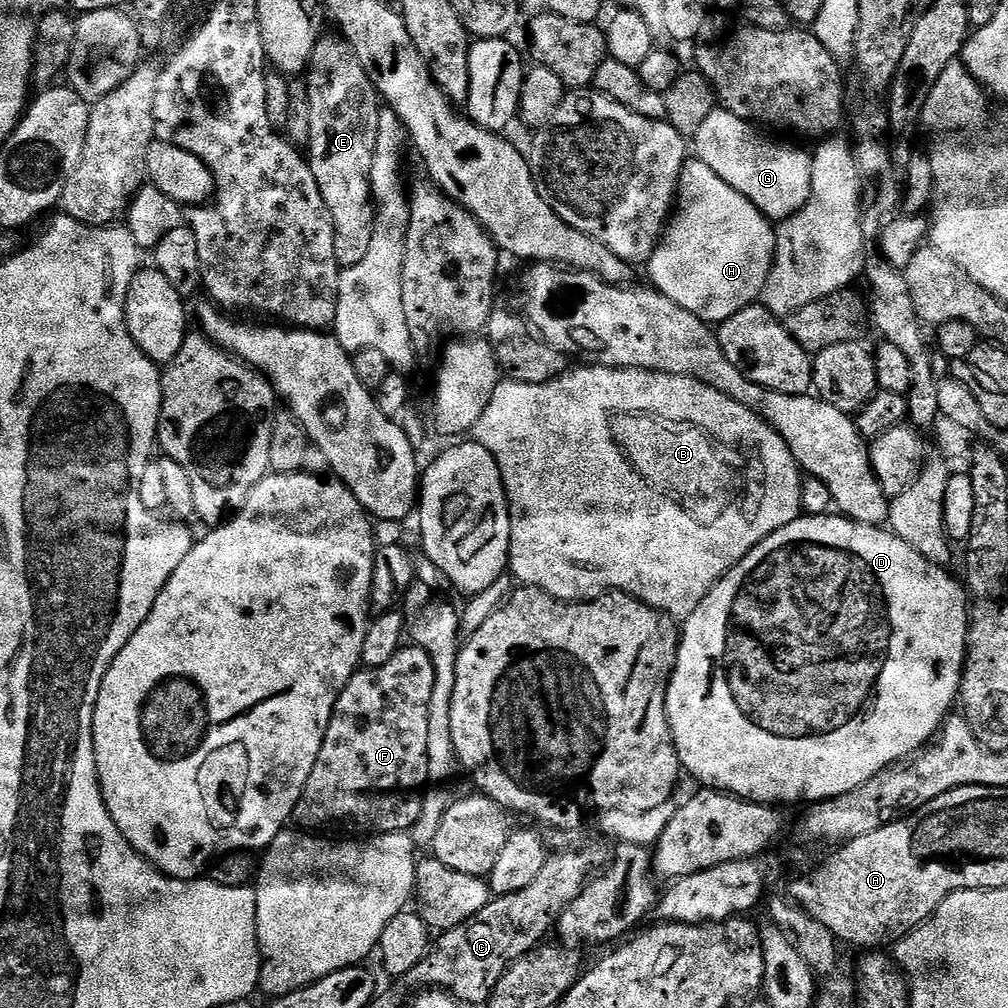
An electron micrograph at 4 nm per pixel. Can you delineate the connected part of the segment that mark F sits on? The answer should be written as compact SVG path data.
M402 646L377 668L361 667L344 683L338 694L322 750L306 778L306 786L296 803L294 820L304 830L324 830L337 824L353 828L356 834L408 832L422 814L424 784L428 778L430 742L430 698L436 681L436 667L425 648Z

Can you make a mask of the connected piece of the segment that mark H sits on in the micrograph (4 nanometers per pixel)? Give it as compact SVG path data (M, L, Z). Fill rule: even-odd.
M685 159L680 181L676 184L674 207L659 244L646 262L648 276L652 279L649 280L651 287L701 320L719 322L738 314L738 310L753 303L763 293L775 256L776 228L773 221L763 216L754 202L738 194L734 186L726 186L726 182L722 182L706 162Z

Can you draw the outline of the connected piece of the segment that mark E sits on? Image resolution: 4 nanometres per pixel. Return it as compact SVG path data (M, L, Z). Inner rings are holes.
M324 34L317 39L308 59L306 83L310 106L310 134L306 145L306 159L318 182L322 202L326 202L326 210L330 210L330 218L334 222L334 258L341 269L345 269L362 262L362 257L370 246L372 223L376 220L368 172L374 162L378 118L382 111L382 104L366 70L362 70L362 62L358 62L358 54L354 54L347 40L339 34L333 36Z

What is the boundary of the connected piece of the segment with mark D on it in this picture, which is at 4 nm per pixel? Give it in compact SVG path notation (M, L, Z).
M825 514L820 516L801 515L799 520L790 522L786 526L782 526L774 534L767 536L758 546L754 546L754 550L750 550L750 554L746 554L746 558L742 558L737 562L729 572L727 572L715 586L708 591L706 598L694 610L694 614L690 614L683 621L682 631L680 633L680 649L676 655L676 669L672 672L672 677L668 683L668 693L666 694L666 714L668 715L668 725L672 731L672 737L676 743L676 752L680 756L680 762L685 773L688 772L696 780L701 780L703 787L708 790L719 790L729 793L733 796L739 796L742 800L755 800L758 804L766 804L769 806L781 806L780 804L800 804L805 802L819 802L822 800L832 800L836 796L846 794L850 790L854 790L858 786L862 786L862 782L866 782L874 776L874 774L887 768L895 762L901 761L903 758L915 754L931 741L932 737L940 731L940 725L944 723L946 717L953 711L952 703L957 703L960 695L960 680L963 678L964 657L967 654L967 634L969 621L969 594L965 585L955 580L948 573L947 567L941 566L928 560L922 554L918 554L918 550L914 550L914 546L910 546L898 538L896 533L884 526L874 524L863 524L857 520L849 520L843 514Z

